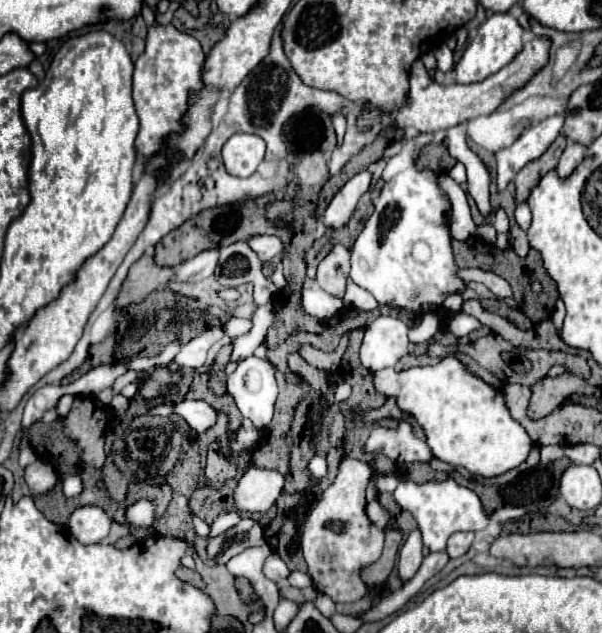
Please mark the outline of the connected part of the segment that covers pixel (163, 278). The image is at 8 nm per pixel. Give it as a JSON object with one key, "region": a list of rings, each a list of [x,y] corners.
{"region":[[[142,255],[132,267],[122,283],[122,289],[116,297],[116,311],[122,311],[128,303],[140,303],[148,293],[162,289],[174,271],[170,267],[156,267],[152,255]]]}

